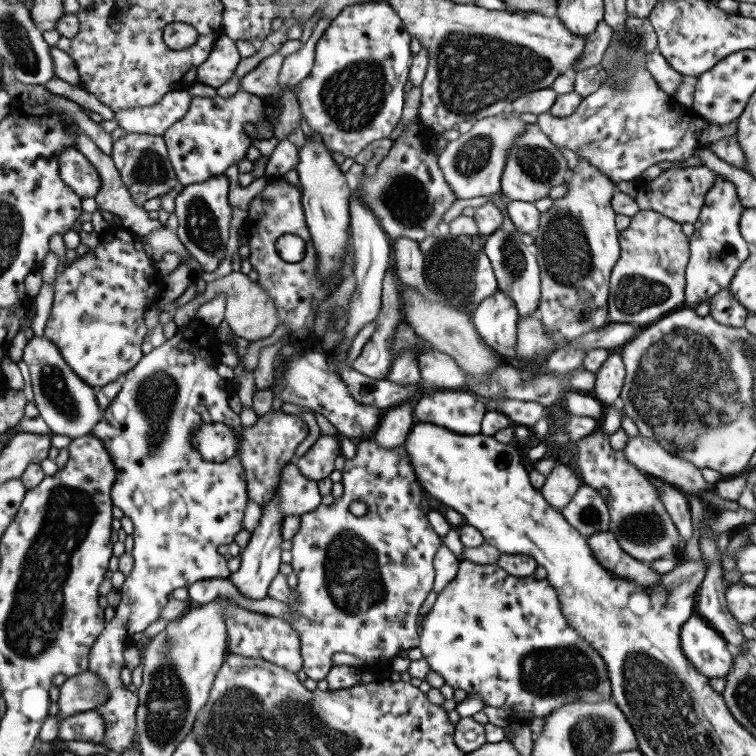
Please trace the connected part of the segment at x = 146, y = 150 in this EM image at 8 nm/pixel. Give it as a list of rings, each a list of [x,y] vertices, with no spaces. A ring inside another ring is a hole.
[[[123,132],[119,138],[112,142],[110,157],[137,206],[141,207],[145,200],[161,196],[177,184],[174,170],[167,158],[165,143],[159,135]],[[139,192],[143,192],[143,196]]]

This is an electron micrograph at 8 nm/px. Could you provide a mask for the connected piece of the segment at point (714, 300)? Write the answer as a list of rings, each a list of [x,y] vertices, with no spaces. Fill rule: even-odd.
[[[728,288],[714,294],[707,303],[708,315],[725,326],[741,327],[749,315],[748,310],[733,298]]]

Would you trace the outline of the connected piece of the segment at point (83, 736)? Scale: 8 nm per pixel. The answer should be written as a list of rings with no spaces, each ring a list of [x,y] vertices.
[[[95,710],[66,716],[59,722],[57,734],[64,741],[81,740],[100,744],[104,737],[102,716]]]

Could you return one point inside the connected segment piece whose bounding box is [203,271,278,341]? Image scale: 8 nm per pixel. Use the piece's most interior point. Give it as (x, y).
(249, 313)

